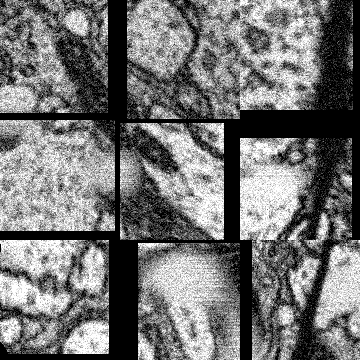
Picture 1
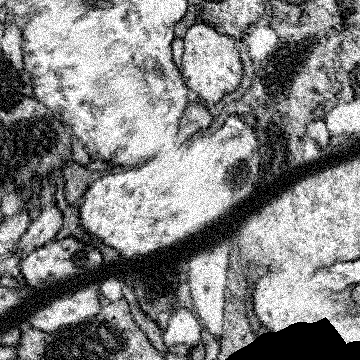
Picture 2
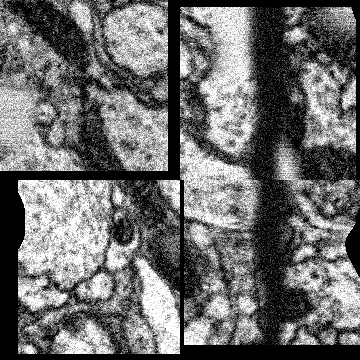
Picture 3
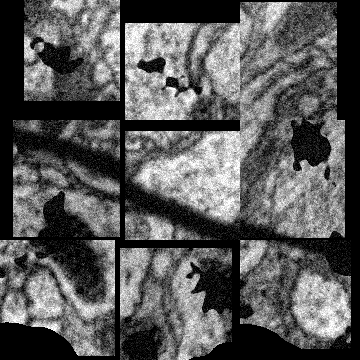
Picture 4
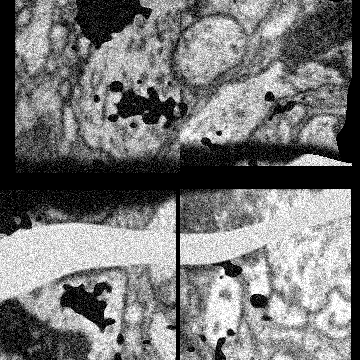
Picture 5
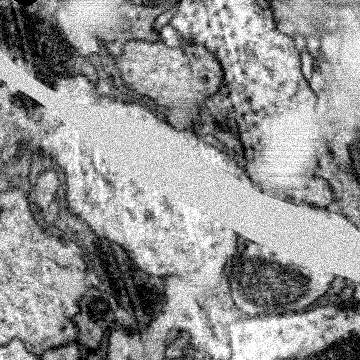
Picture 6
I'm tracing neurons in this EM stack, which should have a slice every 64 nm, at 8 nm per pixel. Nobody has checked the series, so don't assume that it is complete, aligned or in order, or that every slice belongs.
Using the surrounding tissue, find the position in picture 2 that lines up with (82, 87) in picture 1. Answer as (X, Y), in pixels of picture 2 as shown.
(283, 113)

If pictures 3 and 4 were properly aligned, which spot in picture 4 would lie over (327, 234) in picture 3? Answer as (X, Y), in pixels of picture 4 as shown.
(26, 157)

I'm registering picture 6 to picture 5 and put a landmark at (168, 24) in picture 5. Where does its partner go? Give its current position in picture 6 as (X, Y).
(221, 38)

